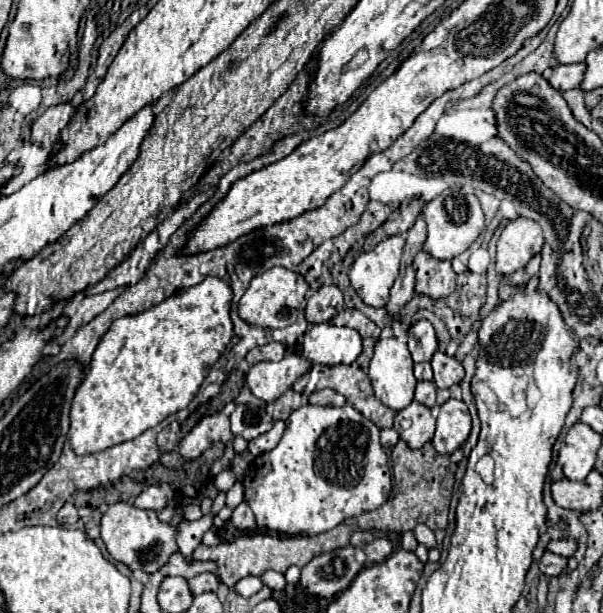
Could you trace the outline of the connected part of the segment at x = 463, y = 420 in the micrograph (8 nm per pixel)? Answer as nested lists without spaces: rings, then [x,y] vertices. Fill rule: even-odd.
[[[449,399],[441,405],[437,417],[437,431],[431,443],[441,455],[451,455],[467,441],[469,431],[471,431],[471,415],[467,405],[463,401]]]

